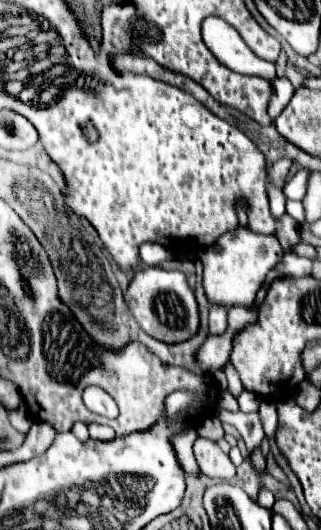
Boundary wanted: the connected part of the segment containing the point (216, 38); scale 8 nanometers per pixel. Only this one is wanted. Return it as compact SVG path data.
M218 17L204 19L202 39L208 45L208 49L218 59L222 59L222 63L228 69L238 71L242 75L258 75L268 81L276 77L274 63L260 59L254 51L250 51L244 39L240 37L240 33L224 19L218 19Z

